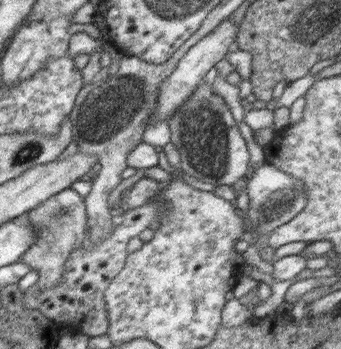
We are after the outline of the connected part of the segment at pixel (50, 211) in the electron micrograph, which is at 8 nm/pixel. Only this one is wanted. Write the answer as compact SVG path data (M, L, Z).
M70 187L60 191L28 212L28 222L36 229L36 240L18 261L28 263L30 271L38 271L36 286L40 289L56 287L64 279L65 264L72 251L82 247L86 237L86 207L84 197Z

